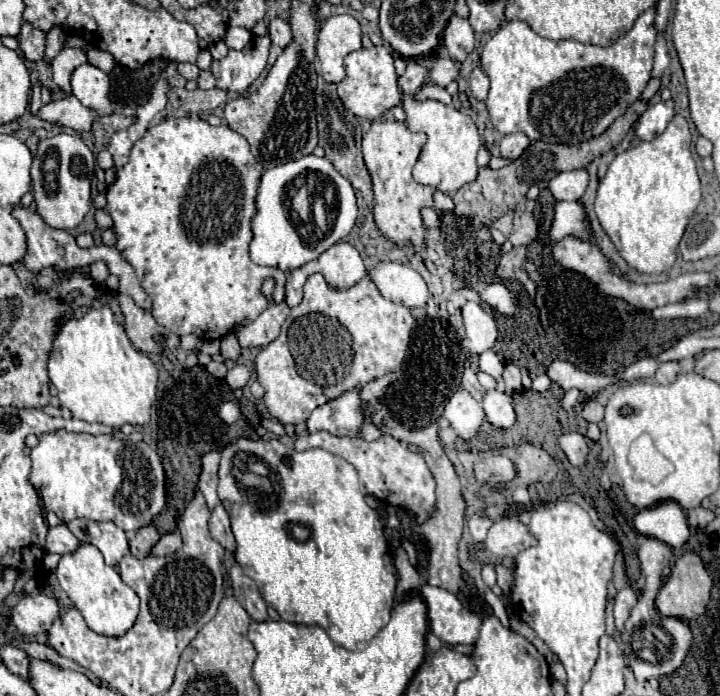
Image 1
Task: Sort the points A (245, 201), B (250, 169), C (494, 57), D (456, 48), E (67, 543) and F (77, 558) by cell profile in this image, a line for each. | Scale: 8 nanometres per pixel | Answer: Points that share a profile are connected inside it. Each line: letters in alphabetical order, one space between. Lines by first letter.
A B
C
D
E
F

